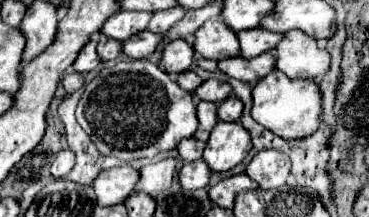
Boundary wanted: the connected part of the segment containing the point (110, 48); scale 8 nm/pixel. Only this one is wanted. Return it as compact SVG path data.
M101 34L97 52L99 52L99 56L107 62L107 60L115 60L115 58L123 52L123 48L121 48L121 42L117 42L115 38L109 38L109 36Z

